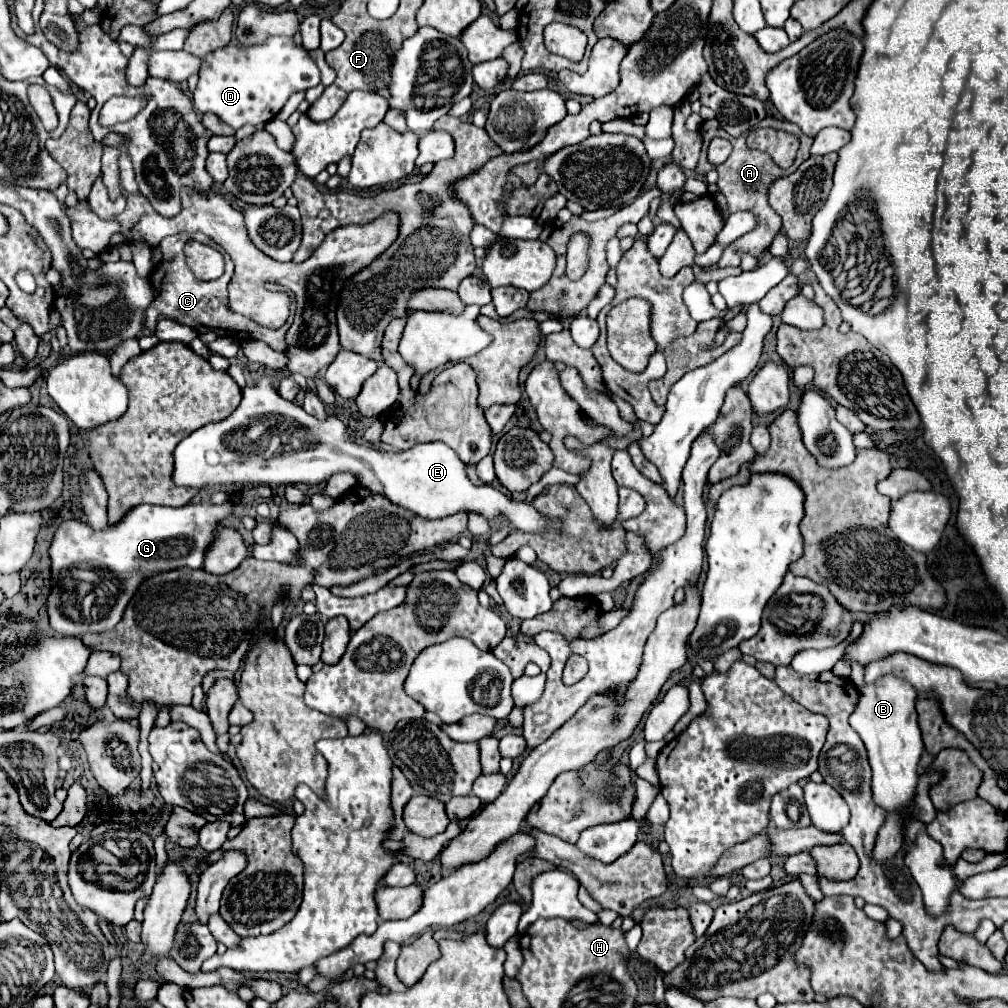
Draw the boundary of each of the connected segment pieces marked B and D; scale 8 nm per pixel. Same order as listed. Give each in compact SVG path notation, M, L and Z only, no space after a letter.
M888 674L872 684L862 684L858 694L860 700L854 714L850 716L850 726L858 732L868 750L868 760L874 774L874 800L878 800L878 806L884 810L898 810L910 804L910 798L914 798L916 782L920 778L916 768L924 752L924 742L916 714L918 690L910 682Z
M270 36L264 44L236 46L228 44L202 58L200 80L192 92L198 112L216 114L234 130L244 124L270 122L294 92L320 84L320 70L310 52L288 36Z

